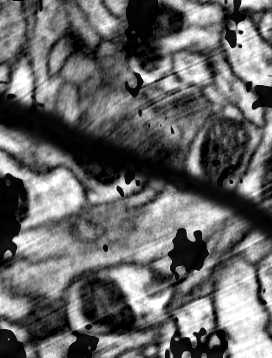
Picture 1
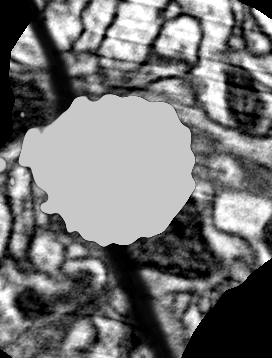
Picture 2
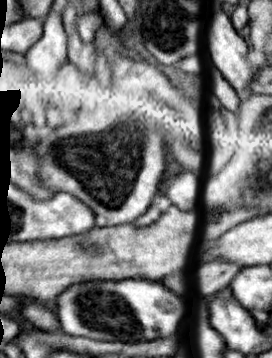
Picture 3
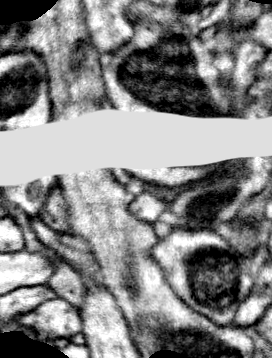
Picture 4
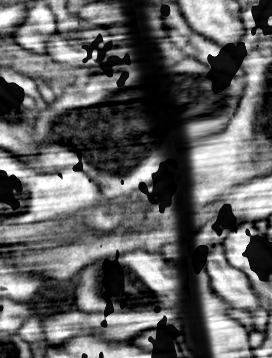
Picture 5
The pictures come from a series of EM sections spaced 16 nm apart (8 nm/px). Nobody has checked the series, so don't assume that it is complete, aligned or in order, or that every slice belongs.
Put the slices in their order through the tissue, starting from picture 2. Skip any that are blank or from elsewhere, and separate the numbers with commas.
2, 5, 1, 4, 3

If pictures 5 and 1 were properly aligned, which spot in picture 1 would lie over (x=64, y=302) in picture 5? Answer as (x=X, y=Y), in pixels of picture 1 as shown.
(x=57, y=324)

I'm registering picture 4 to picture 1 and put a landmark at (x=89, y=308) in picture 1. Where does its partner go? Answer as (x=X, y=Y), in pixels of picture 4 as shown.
(x=14, y=76)

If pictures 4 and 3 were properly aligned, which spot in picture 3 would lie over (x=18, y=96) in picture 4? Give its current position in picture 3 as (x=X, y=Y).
(x=113, y=312)

